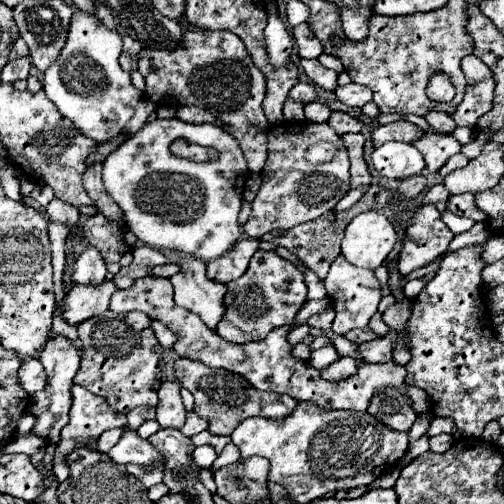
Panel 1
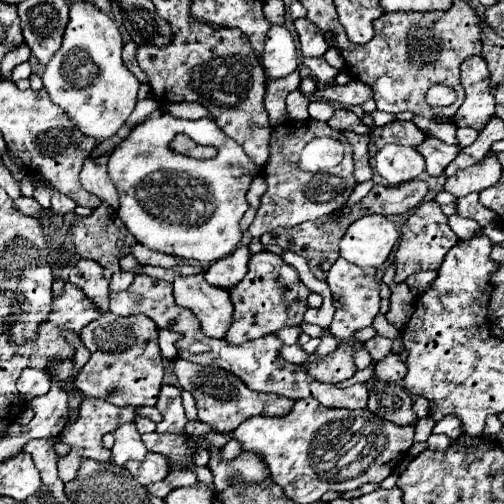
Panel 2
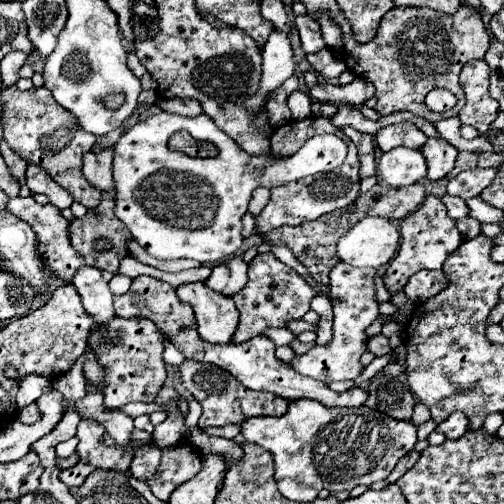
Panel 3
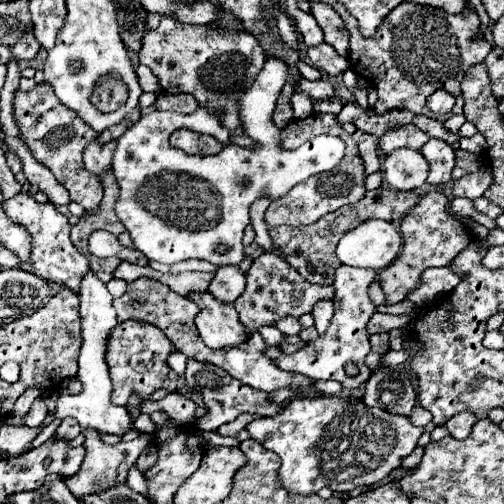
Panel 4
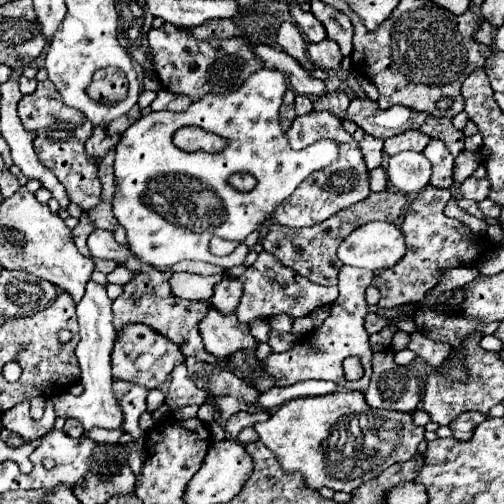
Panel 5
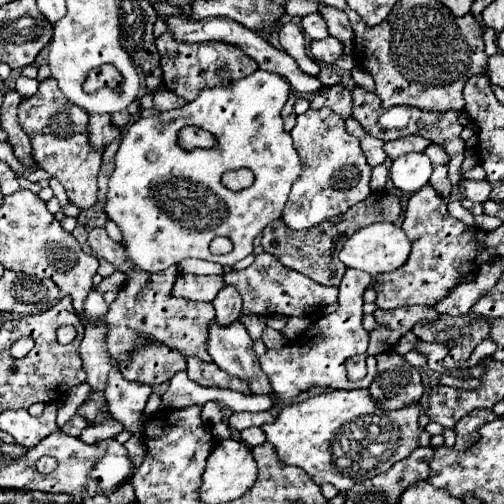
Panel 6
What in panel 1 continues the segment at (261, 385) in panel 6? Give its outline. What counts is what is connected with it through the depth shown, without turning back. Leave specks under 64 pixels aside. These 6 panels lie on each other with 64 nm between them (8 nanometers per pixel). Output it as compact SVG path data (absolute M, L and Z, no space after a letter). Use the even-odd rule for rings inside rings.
M180 254L176 264L180 266L180 272L170 278L174 286L174 302L198 314L204 324L214 330L224 314L222 296L226 286L208 280L206 264L194 256Z

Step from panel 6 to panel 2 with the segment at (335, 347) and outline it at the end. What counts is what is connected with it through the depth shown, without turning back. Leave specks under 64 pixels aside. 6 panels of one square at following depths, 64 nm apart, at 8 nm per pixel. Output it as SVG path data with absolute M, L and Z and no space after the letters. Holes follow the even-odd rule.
M338 258L326 278L330 290L332 290L332 298L334 298L334 322L330 324L330 332L336 338L344 338L344 340L354 340L352 334L360 328L366 328L372 324L374 316L378 314L380 308L380 284L376 282L376 268L360 268L354 264L348 264L344 258ZM338 346L334 354L318 360L316 356L308 356L308 360L304 362L304 368L308 368L308 372L320 380L320 382L344 382L348 378L354 376L356 366L352 360L352 348L350 346Z

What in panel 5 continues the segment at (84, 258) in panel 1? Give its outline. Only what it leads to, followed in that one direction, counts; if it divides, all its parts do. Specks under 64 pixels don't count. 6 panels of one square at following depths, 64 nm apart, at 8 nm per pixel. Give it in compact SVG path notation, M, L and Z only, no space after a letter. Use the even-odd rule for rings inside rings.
M90 280L86 284L86 292L82 296L82 300L78 302L78 324L80 324L80 342L76 346L76 356L78 356L78 364L80 364L80 384L84 386L84 392L74 396L74 394L64 394L64 398L52 398L54 408L56 408L56 416L66 416L66 418L76 418L82 426L84 432L92 430L92 428L106 428L106 430L116 430L122 428L122 414L120 414L120 406L116 404L116 398L112 396L112 374L110 374L110 352L114 346L114 324L112 324L112 300L106 296L106 286Z

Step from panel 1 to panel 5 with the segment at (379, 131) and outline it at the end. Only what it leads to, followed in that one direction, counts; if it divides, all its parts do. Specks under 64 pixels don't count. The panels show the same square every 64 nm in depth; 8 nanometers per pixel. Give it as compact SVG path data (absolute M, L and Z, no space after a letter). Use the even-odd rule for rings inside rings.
M408 130L408 132L396 134L396 136L392 136L392 138L386 138L386 140L384 140L384 152L386 152L388 156L392 156L392 154L396 154L396 152L402 152L402 150L422 152L428 142L430 142L430 138L424 136L422 132Z

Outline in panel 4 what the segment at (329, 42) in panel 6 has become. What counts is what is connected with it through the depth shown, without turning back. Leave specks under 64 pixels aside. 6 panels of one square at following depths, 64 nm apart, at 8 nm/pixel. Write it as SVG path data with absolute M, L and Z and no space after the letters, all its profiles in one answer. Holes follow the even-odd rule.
M320 44L308 50L308 58L312 60L314 68L328 76L338 76L348 68L348 60L342 58L330 44Z

